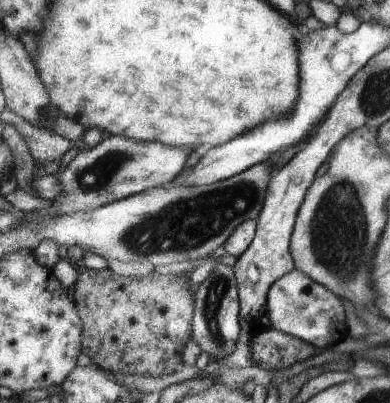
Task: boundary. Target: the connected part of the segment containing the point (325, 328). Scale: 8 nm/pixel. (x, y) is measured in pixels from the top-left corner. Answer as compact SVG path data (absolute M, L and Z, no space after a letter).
M296 268L291 273L284 274L273 284L268 294L268 310L272 326L317 348L333 349L348 334L344 322L345 309L342 300L331 292L325 285L315 282L309 275L303 274Z

